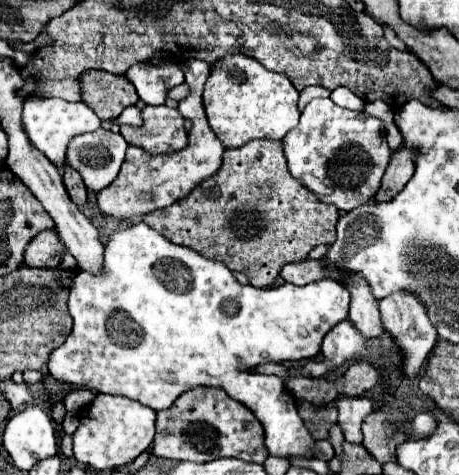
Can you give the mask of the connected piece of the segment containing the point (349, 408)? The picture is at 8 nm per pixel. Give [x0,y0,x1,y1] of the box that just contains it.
[337,396,373,444]

